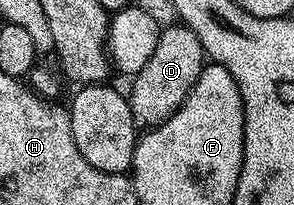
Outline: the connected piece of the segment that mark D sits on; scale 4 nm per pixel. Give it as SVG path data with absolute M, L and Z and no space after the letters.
M162 27L161 37L151 53L151 59L132 77L133 85L127 91L133 123L138 129L158 128L163 121L177 113L177 108L185 101L189 91L195 86L207 57L199 38L190 28Z

